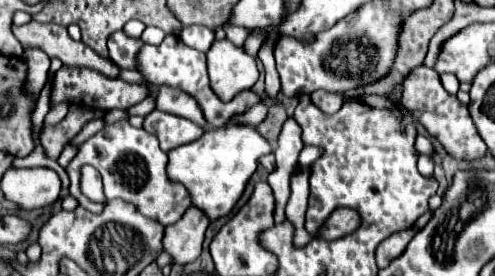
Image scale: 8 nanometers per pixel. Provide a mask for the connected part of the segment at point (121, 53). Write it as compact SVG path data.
M115 31L109 37L109 57L125 69L135 69L133 67L133 55L137 55L137 51L141 49L143 41L141 39L133 39L129 37L125 31Z

